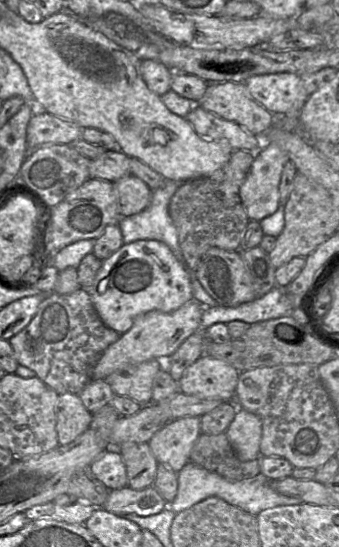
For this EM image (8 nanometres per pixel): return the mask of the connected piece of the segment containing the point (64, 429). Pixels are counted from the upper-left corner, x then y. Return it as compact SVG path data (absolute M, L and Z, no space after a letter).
M65 393L59 395L56 422L58 443L67 445L73 442L89 427L92 415L78 394Z

